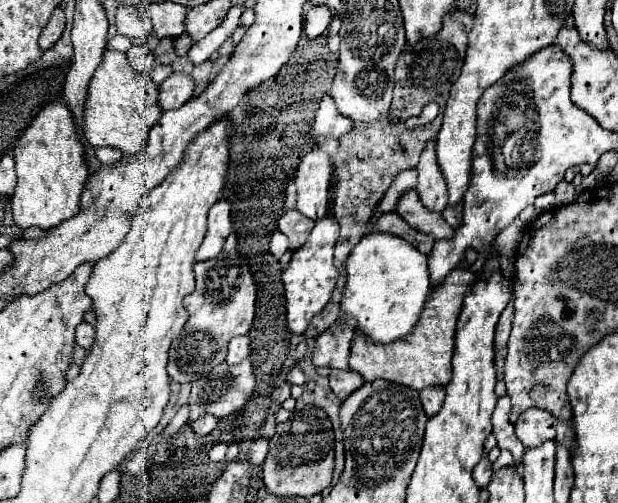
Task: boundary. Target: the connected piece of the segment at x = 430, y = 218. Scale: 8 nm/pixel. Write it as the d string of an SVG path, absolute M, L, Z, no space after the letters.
M415 188L403 192L403 196L399 198L393 212L399 214L405 222L409 220L409 226L413 226L415 230L419 230L423 234L431 234L437 240L453 236L453 228L443 220L443 216L437 214L437 212L429 212L421 204L419 194L417 194Z

